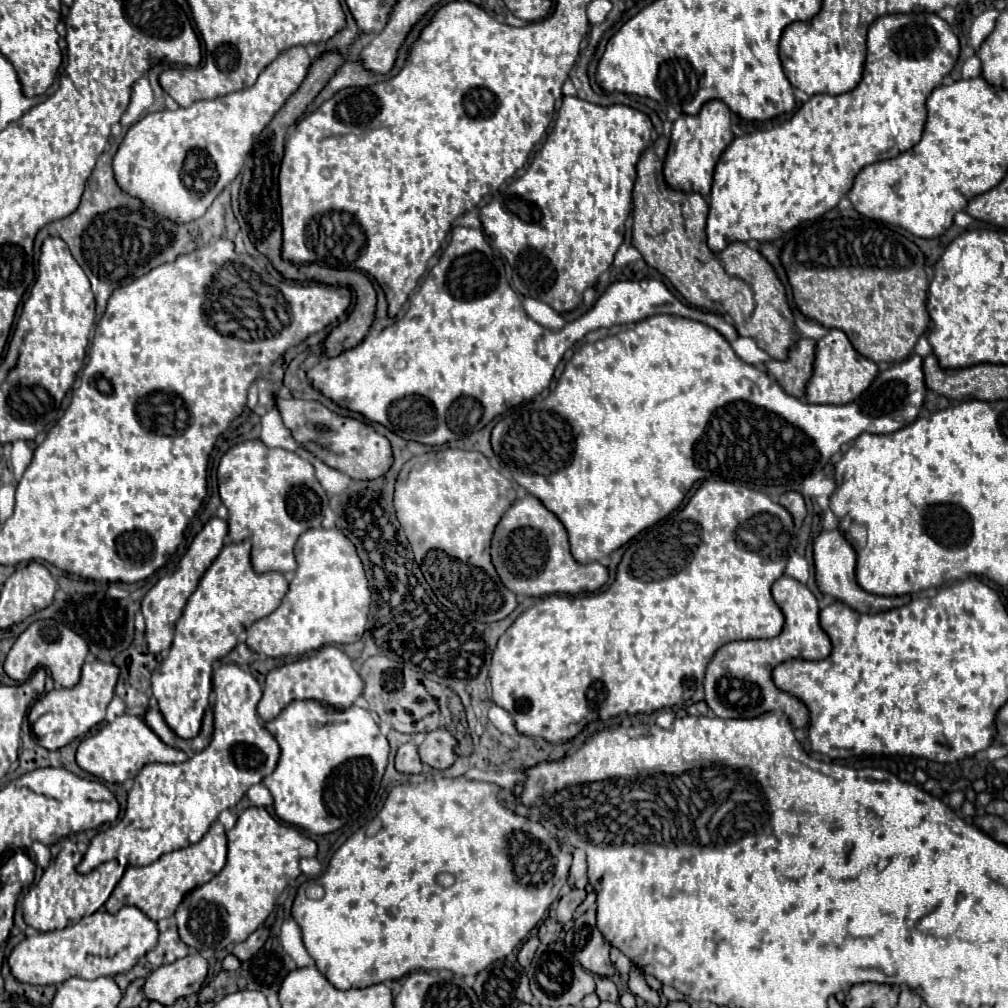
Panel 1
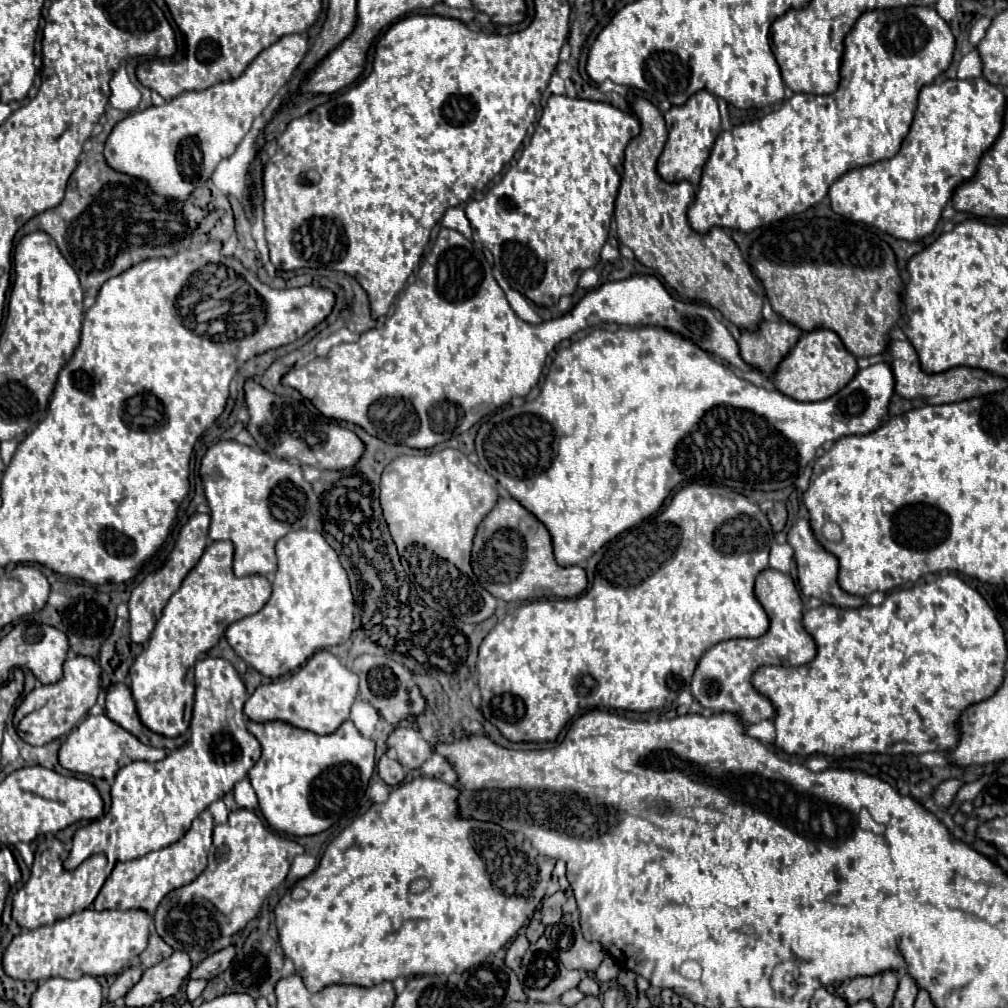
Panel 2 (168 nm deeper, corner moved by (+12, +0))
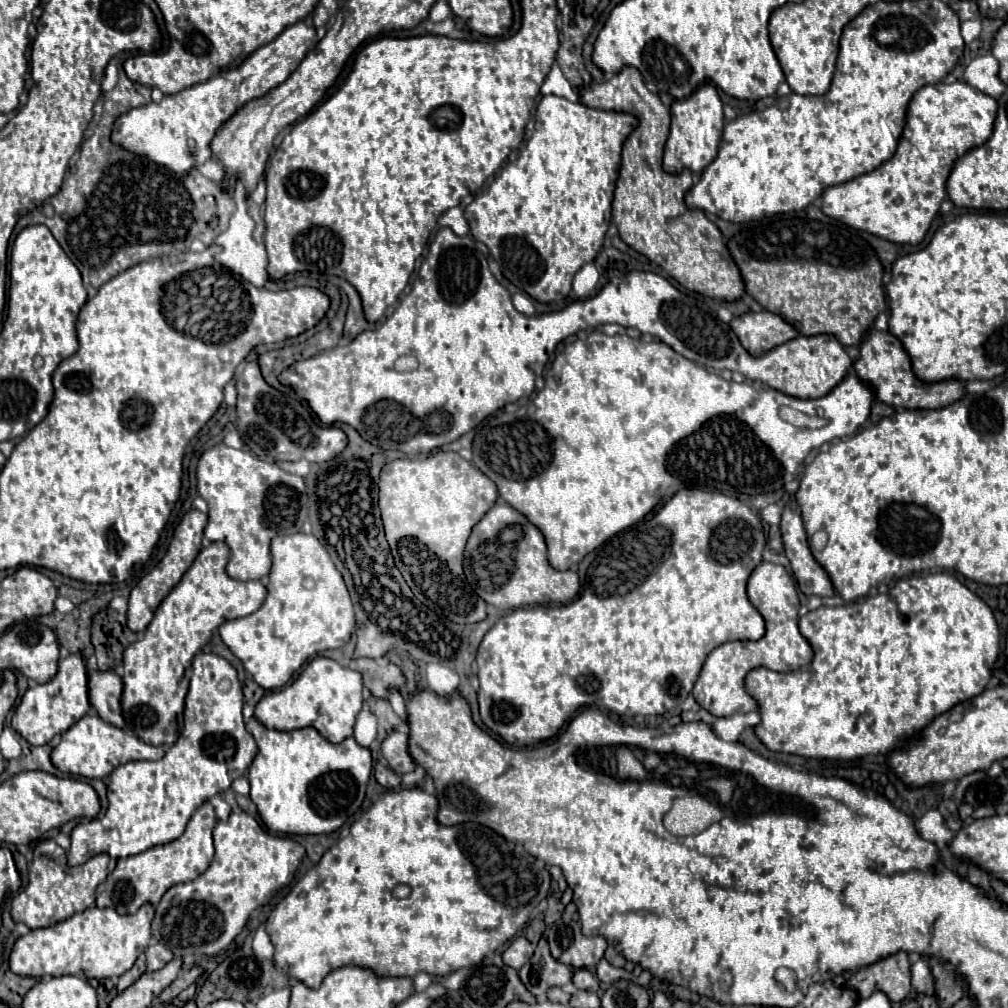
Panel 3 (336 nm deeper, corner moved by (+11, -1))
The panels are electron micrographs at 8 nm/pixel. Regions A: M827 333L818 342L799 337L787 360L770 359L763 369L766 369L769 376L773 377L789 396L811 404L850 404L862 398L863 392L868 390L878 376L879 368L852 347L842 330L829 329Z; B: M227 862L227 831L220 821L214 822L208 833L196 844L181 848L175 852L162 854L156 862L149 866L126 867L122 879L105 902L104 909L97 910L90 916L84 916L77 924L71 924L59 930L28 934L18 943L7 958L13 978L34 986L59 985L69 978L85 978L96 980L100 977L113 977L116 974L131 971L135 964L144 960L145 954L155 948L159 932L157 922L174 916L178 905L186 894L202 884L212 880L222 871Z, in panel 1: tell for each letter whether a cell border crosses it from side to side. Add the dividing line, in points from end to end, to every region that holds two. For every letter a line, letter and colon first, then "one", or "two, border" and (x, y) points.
A: two, border (817, 342), (812, 373), (805, 385), (804, 399)
B: two, border (103, 909), (114, 913), (124, 905), (135, 905), (155, 923)

